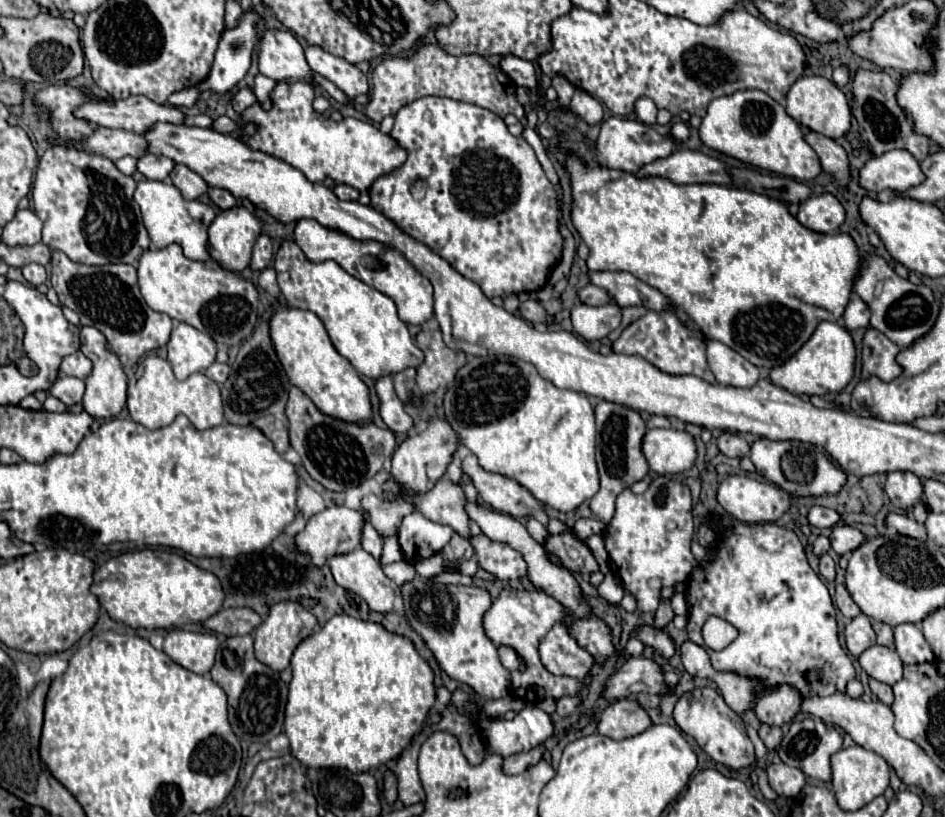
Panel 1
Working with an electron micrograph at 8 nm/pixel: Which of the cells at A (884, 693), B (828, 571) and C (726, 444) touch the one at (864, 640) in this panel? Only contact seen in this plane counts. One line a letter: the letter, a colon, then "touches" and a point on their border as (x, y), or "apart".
A: apart
B: apart
C: apart

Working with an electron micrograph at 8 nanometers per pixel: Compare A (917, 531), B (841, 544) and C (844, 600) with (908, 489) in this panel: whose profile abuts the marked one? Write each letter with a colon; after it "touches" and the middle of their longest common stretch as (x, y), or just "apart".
A: touches (898, 510)
B: apart
C: apart

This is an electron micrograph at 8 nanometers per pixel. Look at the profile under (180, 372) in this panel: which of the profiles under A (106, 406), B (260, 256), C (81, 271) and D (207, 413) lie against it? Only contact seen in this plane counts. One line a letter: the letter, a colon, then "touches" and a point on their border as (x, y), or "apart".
A: apart
B: apart
C: touches (170, 335)
D: touches (174, 373)

